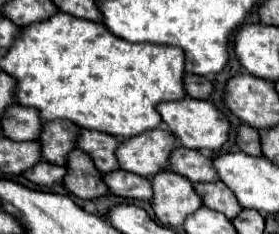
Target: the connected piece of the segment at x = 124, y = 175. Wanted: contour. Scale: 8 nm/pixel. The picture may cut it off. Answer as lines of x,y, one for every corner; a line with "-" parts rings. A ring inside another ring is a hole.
119,169
119,171
105,173
103,179
109,191
115,195
121,195
127,199
141,199
141,201
149,201
153,197
153,187
147,177
139,177
135,173

